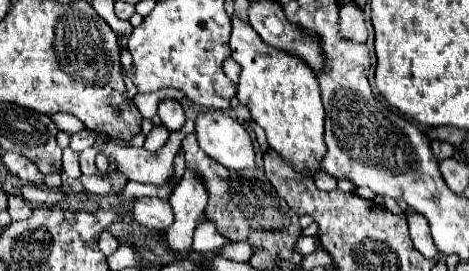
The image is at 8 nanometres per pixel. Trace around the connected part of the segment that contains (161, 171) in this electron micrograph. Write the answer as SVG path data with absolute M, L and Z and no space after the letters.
M188 125L182 127L180 131L170 131L168 143L156 153L146 149L116 145L108 139L102 143L100 137L96 137L94 141L94 149L98 153L104 153L106 159L114 163L114 173L122 173L128 181L166 185L168 179L172 177L172 163L178 153L180 141L186 133L192 133L188 131Z

